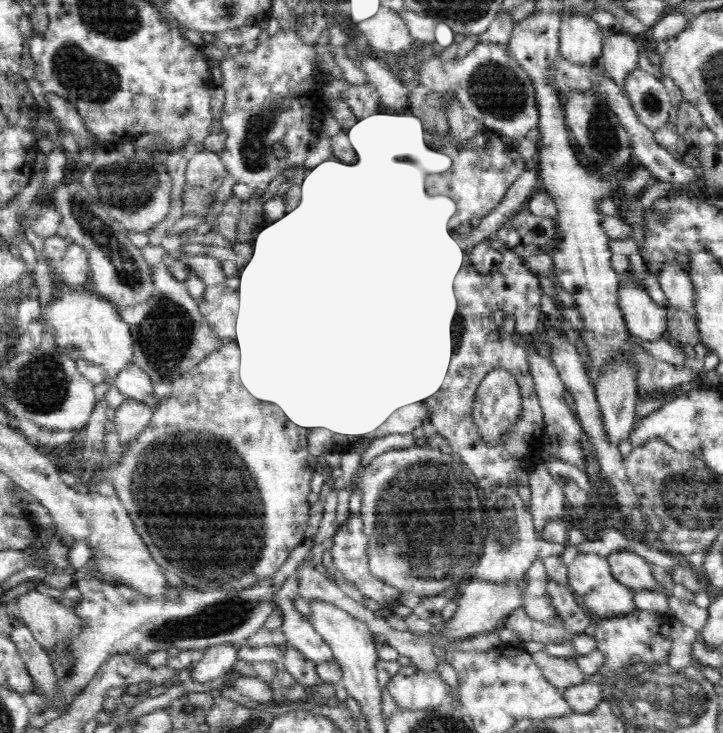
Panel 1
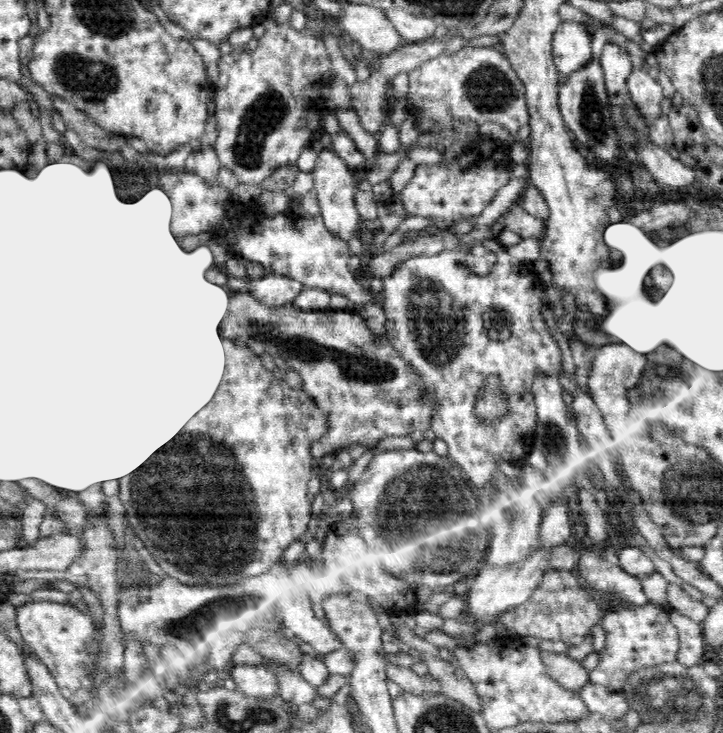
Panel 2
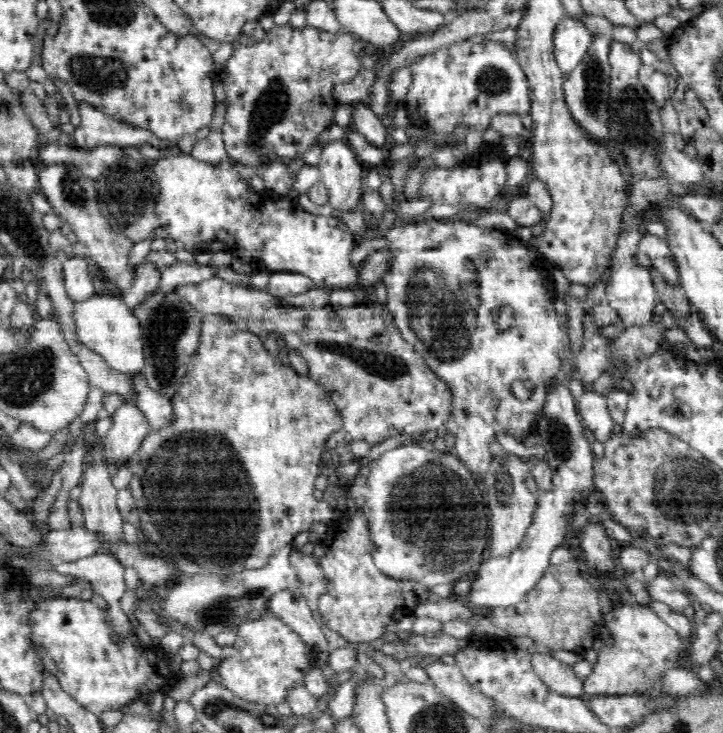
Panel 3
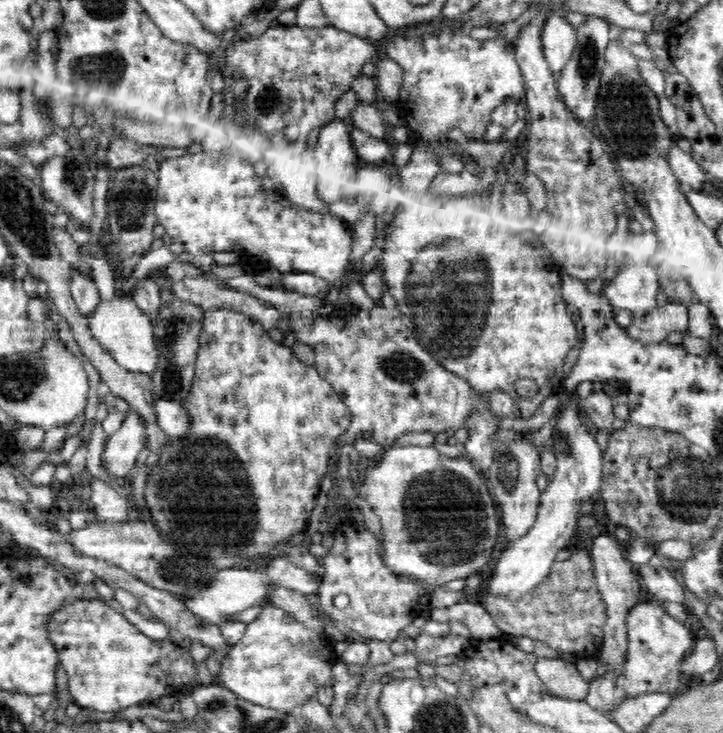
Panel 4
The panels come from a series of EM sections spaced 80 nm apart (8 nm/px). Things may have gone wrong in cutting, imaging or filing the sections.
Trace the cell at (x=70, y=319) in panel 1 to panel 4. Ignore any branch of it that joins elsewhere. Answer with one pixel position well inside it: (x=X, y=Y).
(x=126, y=333)

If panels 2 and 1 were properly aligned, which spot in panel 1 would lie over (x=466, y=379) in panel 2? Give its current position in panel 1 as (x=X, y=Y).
(x=471, y=376)

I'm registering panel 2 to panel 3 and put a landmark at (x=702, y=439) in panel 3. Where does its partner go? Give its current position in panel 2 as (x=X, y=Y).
(x=707, y=436)

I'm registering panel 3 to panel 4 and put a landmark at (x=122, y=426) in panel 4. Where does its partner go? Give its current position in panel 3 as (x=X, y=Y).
(x=116, y=424)

